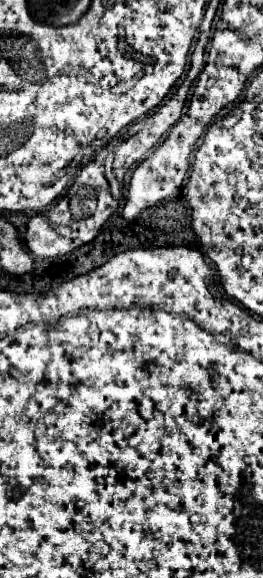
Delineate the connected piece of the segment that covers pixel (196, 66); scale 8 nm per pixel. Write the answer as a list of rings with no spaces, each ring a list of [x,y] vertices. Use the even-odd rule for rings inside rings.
[[[196,44],[196,50],[192,52],[192,56],[190,56],[190,70],[188,70],[188,78],[186,78],[186,82],[184,82],[184,86],[182,86],[182,90],[184,92],[188,92],[190,90],[190,82],[200,74],[200,70],[204,68],[204,46],[206,44],[202,44],[202,48],[200,48],[200,44]]]

